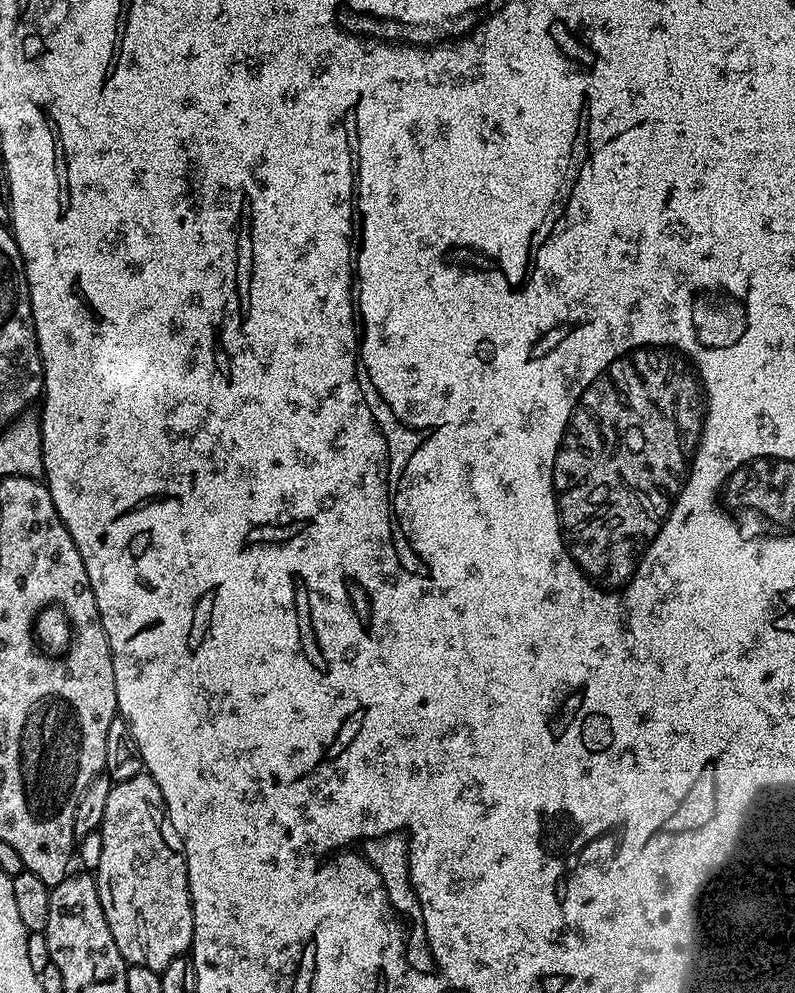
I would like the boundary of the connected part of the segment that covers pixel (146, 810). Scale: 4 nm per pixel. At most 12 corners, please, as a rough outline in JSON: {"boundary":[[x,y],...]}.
{"boundary":[[158,782],[113,783],[94,875],[129,965],[191,949],[182,842]]}

